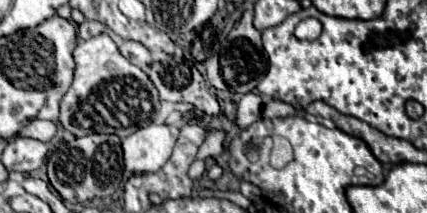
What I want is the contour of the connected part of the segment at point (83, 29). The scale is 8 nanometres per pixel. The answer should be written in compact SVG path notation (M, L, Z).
M84 21L84 23L78 25L78 35L82 39L90 39L90 37L102 33L102 31L104 31L104 25L98 23L98 21Z

